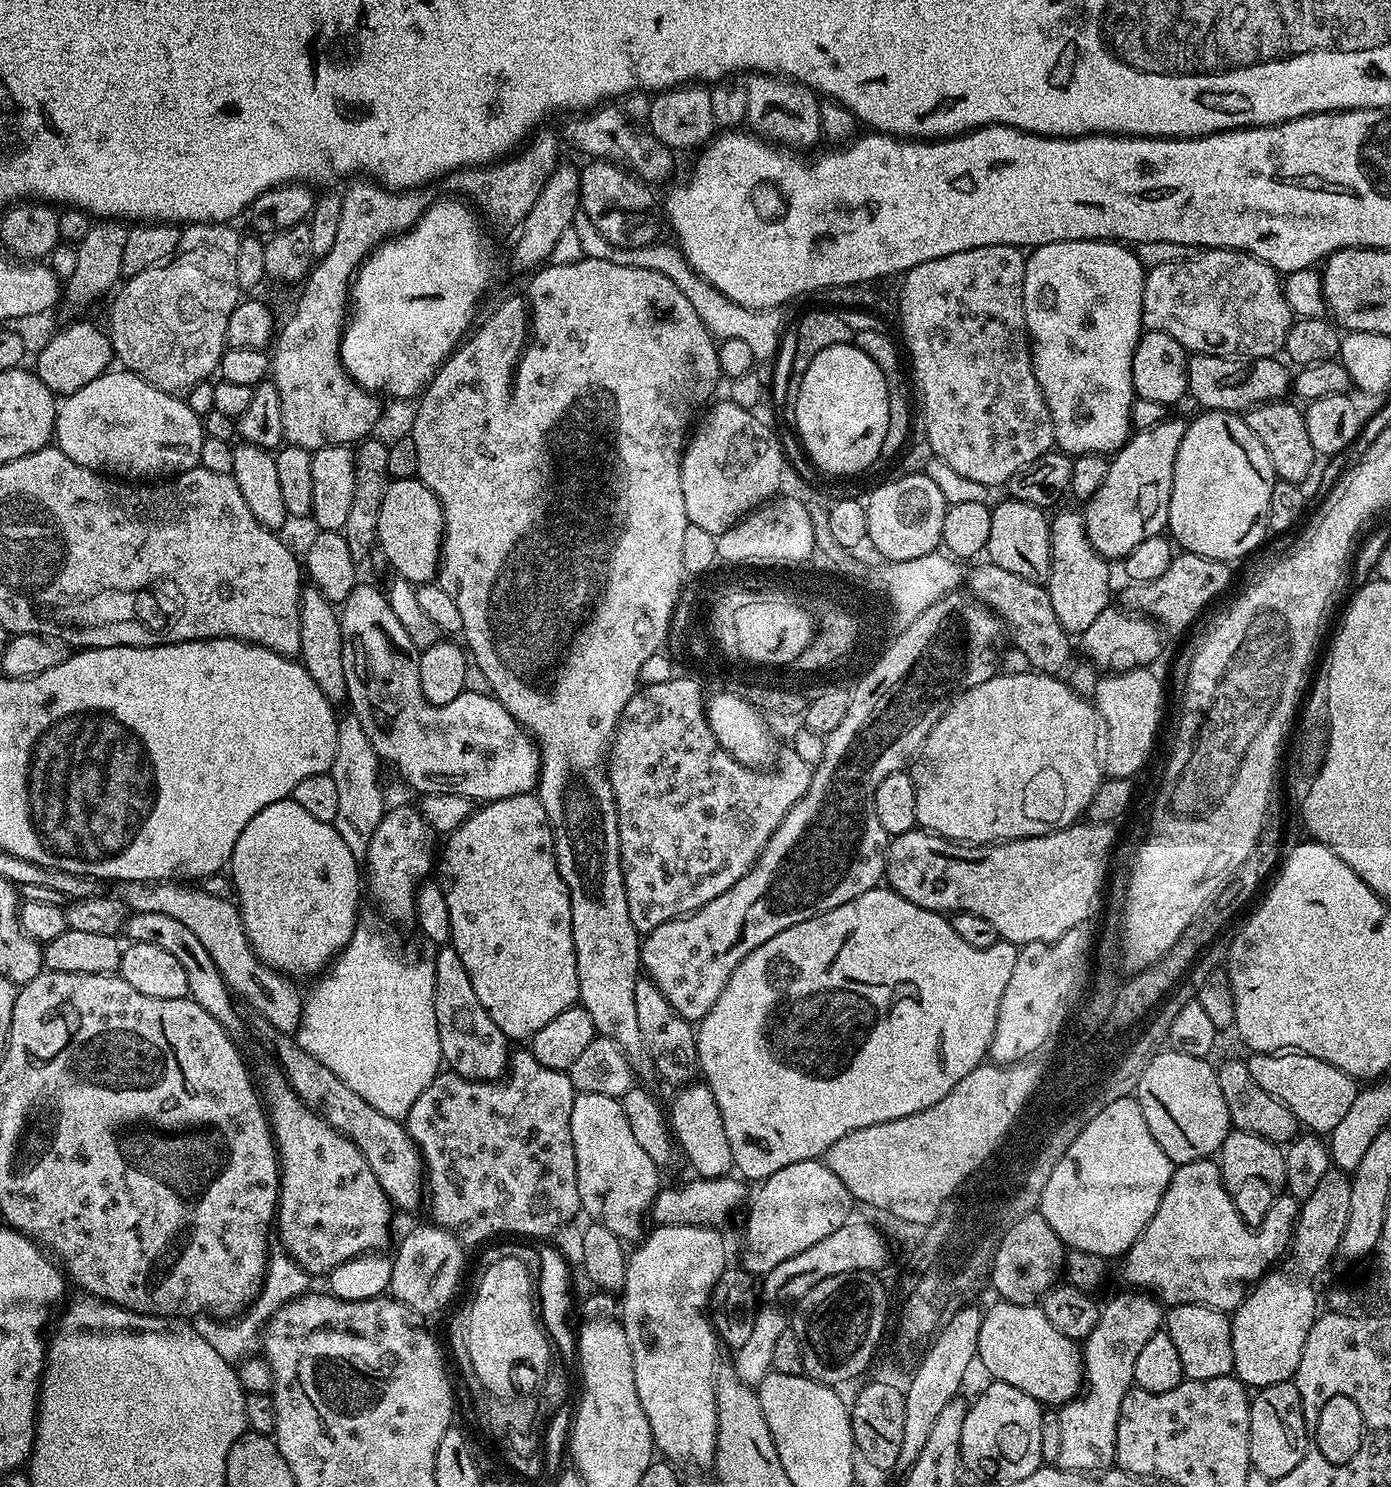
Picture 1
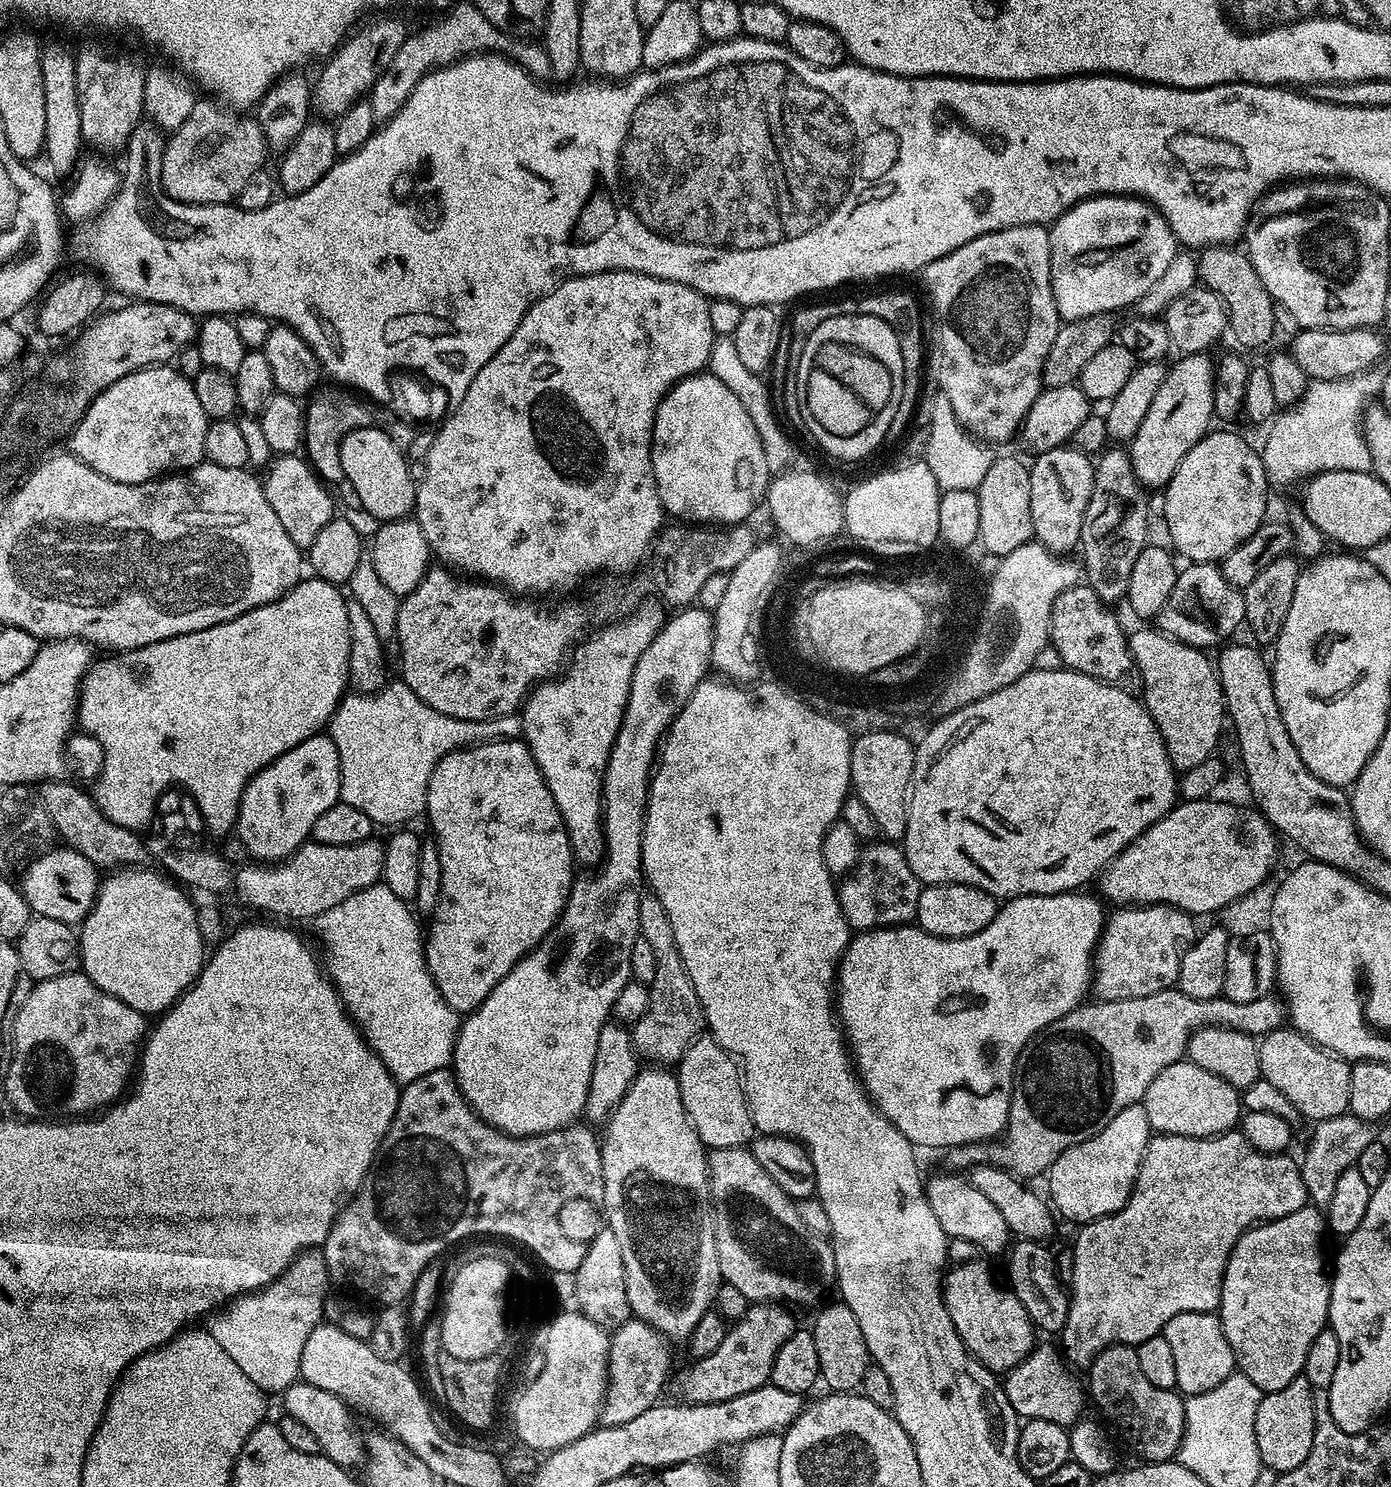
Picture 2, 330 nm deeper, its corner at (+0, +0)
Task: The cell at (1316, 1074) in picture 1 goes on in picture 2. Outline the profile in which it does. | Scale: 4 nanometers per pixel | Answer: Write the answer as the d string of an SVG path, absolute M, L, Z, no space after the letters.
M1291 1026L1276 1028L1259 1037L1258 1047L1262 1079L1282 1090L1301 1117L1309 1116L1312 1122L1319 1122L1348 1112L1349 1061L1313 1044Z

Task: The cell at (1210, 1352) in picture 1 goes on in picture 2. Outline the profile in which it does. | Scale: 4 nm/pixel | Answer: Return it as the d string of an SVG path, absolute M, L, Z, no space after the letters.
M1216 1312L1174 1314L1174 1318L1166 1322L1162 1335L1174 1354L1176 1388L1185 1397L1202 1395L1206 1391L1214 1390L1226 1377L1237 1371L1236 1355L1234 1350L1230 1350L1230 1342L1226 1342L1226 1334Z

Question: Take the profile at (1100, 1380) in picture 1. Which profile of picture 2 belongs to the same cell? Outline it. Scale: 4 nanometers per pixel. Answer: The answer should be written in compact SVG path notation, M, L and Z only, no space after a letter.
M1041 1343L1018 1366L1010 1369L1002 1380L1002 1387L1017 1417L1030 1420L1049 1420L1055 1424L1071 1425L1081 1415L1086 1404L1086 1392L1080 1384L1060 1365L1062 1356L1055 1347Z

